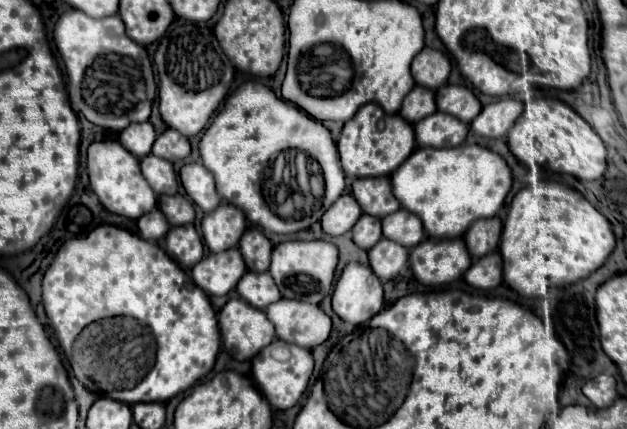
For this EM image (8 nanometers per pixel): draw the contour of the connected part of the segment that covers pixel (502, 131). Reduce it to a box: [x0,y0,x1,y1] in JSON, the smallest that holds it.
[470,98,524,138]

